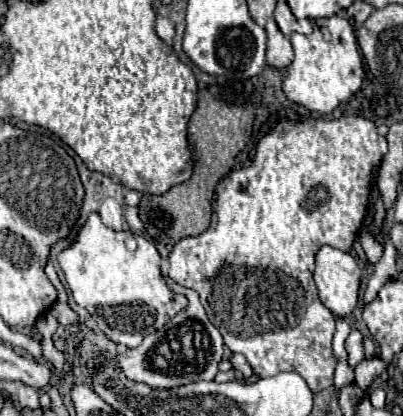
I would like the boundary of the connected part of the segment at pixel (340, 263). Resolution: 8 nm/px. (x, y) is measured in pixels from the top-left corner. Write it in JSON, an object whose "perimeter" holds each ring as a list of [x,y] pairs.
{"perimeter":[[[321,247],[315,259],[315,283],[321,303],[337,317],[349,315],[357,305],[359,265],[349,255],[335,247]]]}

